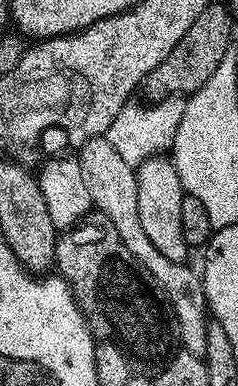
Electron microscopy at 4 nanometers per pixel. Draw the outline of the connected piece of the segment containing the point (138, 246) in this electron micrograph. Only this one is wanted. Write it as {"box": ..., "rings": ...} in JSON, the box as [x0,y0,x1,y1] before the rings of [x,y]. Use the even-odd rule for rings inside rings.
{"box":[76,136,208,357],"rings":[[[97,136],[81,145],[76,159],[80,162],[80,170],[84,170],[84,182],[88,182],[88,194],[91,205],[102,211],[101,219],[110,224],[120,234],[120,242],[128,246],[132,258],[136,258],[152,274],[152,278],[170,299],[174,317],[178,323],[178,342],[181,351],[205,357],[206,335],[208,334],[208,309],[206,295],[202,285],[202,277],[197,271],[189,268],[189,263],[180,260],[169,260],[152,246],[148,234],[144,234],[144,226],[140,222],[140,202],[136,202],[136,182],[138,173],[131,161],[120,158],[116,146],[108,142],[105,136]]]}

